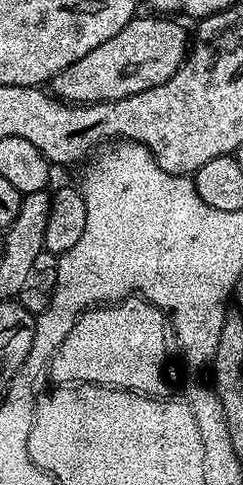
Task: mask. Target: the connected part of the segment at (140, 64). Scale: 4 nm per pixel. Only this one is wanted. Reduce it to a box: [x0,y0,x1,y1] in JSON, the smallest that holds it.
[50,16,190,105]

